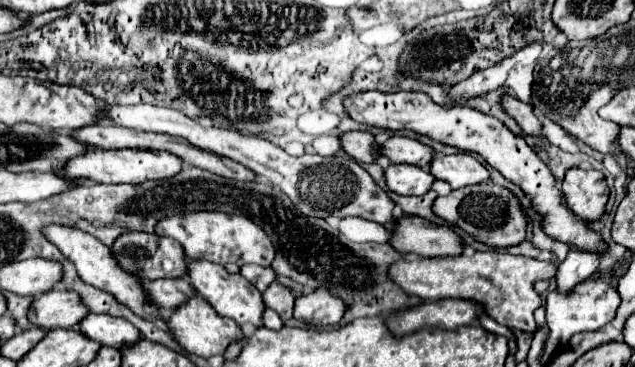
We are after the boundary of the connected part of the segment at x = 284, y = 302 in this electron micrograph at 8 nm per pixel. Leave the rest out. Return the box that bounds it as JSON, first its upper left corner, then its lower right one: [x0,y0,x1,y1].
[262,282,296,322]

